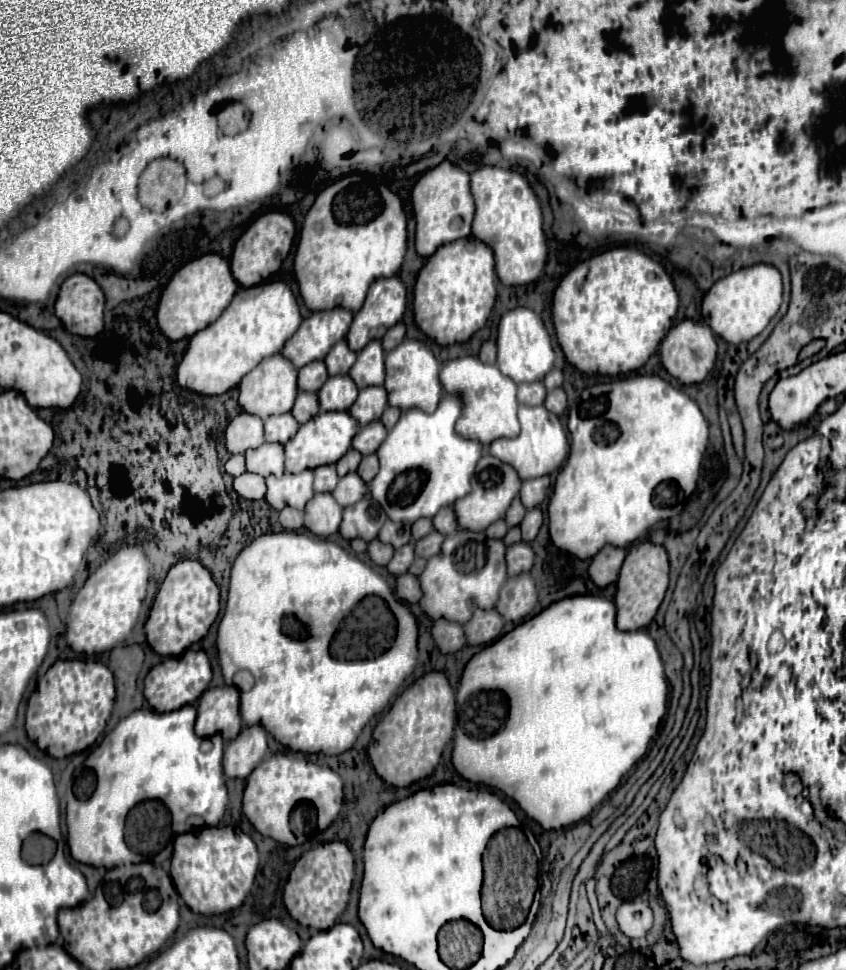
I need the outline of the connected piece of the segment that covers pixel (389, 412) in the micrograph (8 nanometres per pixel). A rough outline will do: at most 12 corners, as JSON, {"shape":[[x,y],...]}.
{"shape":[[388,406],[382,414],[382,424],[390,430],[398,422],[400,412]]}

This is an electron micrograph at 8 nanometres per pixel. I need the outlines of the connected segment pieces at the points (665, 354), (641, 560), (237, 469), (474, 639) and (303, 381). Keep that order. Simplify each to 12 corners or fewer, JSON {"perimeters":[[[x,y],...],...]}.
{"perimeters":[[[678,322],[660,344],[664,368],[702,382],[716,362],[710,326]],[[664,546],[628,550],[616,590],[620,630],[646,628],[668,588]],[[232,454],[226,462],[230,476],[240,476],[246,472],[244,454]],[[474,610],[464,624],[468,644],[484,646],[502,636],[496,610]],[[322,360],[300,368],[298,388],[318,392],[328,378]]]}

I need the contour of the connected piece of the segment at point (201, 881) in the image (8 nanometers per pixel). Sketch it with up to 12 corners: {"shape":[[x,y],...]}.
{"shape":[[238,826],[174,842],[170,876],[192,912],[244,904],[258,850]]}

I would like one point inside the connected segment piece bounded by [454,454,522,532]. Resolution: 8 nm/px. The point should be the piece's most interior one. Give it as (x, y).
(494, 484)

